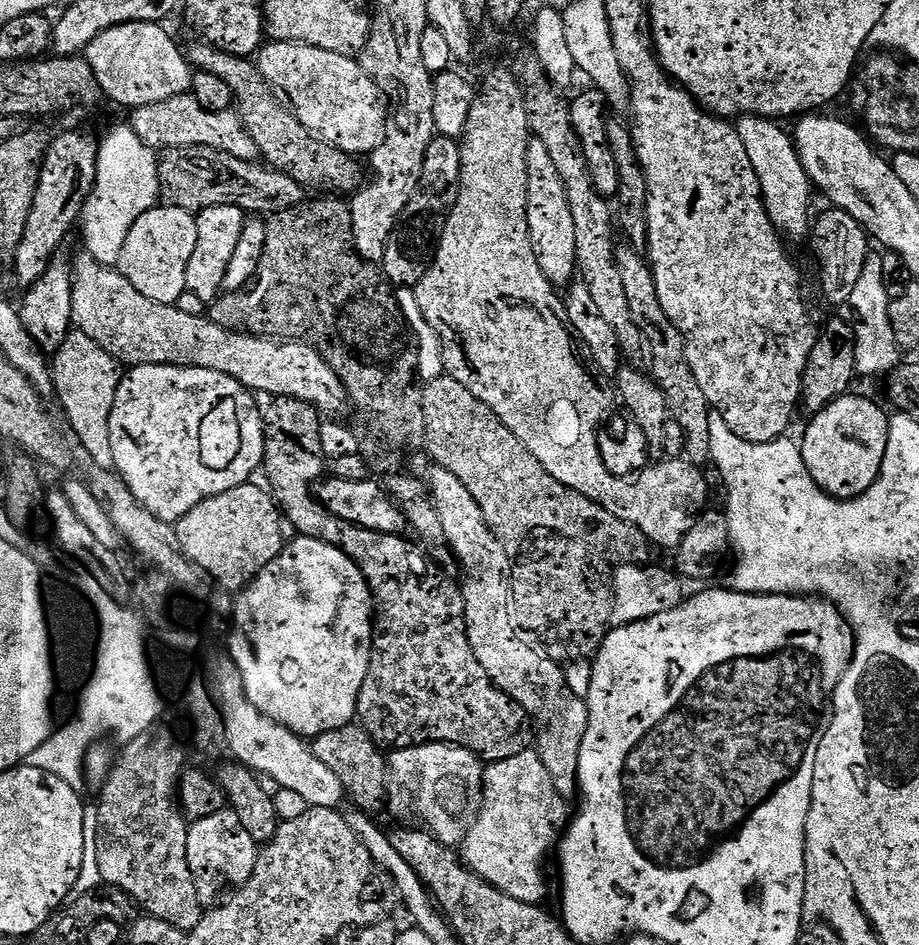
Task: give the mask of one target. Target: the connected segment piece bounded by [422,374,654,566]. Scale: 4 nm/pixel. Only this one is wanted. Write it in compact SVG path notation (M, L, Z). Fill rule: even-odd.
M448 375L438 377L440 384L435 384L433 380L424 384L424 395L422 396L422 414L424 415L424 439L423 447L428 447L428 452L432 455L432 464L438 468L445 468L450 474L454 474L457 485L469 491L474 498L474 502L481 508L490 530L497 538L507 546L517 543L518 538L525 534L532 534L535 528L545 528L545 533L555 534L560 538L569 540L581 540L593 547L594 552L599 556L604 556L617 565L641 565L648 566L652 563L652 552L654 545L648 541L646 534L630 522L622 522L622 518L614 518L610 510L606 510L596 500L586 498L578 494L578 490L570 490L562 486L551 476L548 471L541 466L538 458L526 450L526 446L509 428L504 425L493 412L466 386L460 383L448 384Z

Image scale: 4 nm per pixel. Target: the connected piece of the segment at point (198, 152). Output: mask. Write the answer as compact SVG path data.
M169 148L159 157L156 165L156 179L158 181L158 192L165 205L174 208L184 208L187 212L198 214L204 208L214 206L238 206L246 214L252 212L285 212L288 208L295 208L297 204L305 199L305 189L294 182L286 174L264 166L264 169L255 168L255 163L247 160L239 160L233 156L225 156L212 148Z

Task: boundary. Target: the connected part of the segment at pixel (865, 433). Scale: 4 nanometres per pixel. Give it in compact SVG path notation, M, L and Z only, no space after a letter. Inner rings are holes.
M845 394L834 402L827 404L821 412L815 413L804 432L804 441L800 444L799 463L808 472L808 477L814 481L828 496L838 500L853 500L860 496L878 478L881 468L885 467L884 455L888 452L888 420L884 412L872 400L864 396Z

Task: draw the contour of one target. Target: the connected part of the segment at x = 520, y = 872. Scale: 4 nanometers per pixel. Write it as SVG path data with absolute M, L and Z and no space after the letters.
M521 750L514 758L491 761L484 768L478 811L464 836L463 863L502 894L510 894L518 902L543 905L548 896L544 859L551 848L553 851L558 836L556 823L564 816L560 804L562 798L535 750Z

